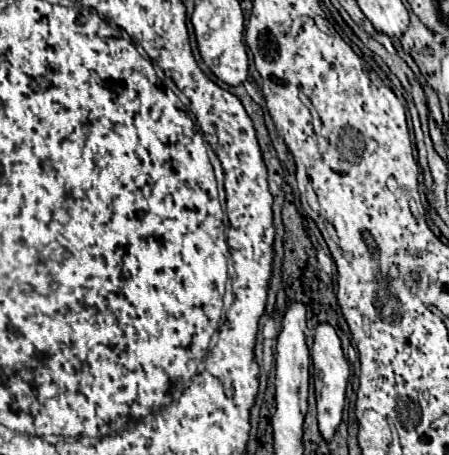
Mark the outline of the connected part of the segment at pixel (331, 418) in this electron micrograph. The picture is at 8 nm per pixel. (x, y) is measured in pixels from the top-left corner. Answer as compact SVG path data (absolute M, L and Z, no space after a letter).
M319 323L315 327L315 343L311 347L311 359L315 367L315 391L317 391L317 419L319 429L325 439L335 435L335 427L341 423L343 403L345 403L345 387L349 377L349 363L341 349L341 339L329 323Z

